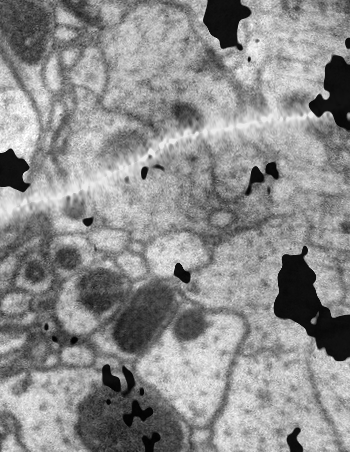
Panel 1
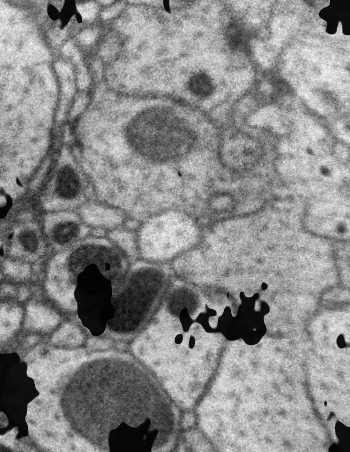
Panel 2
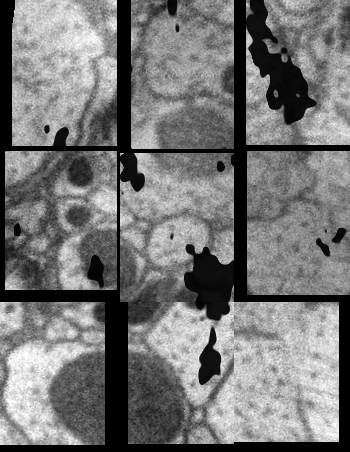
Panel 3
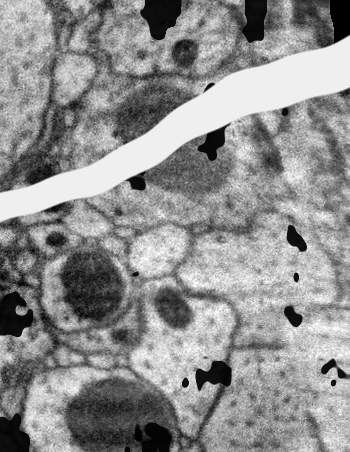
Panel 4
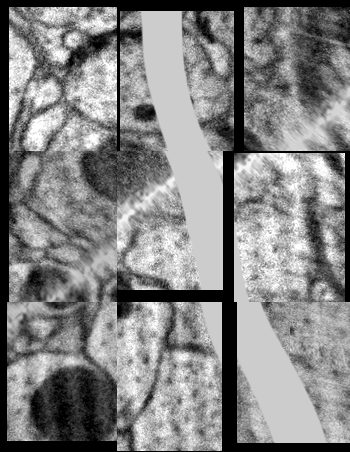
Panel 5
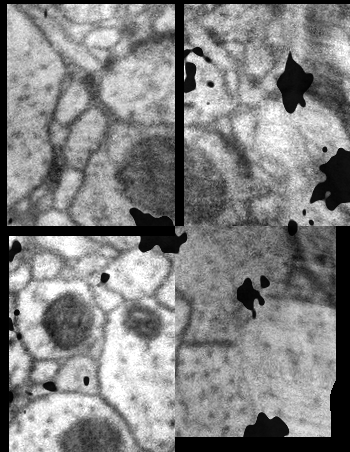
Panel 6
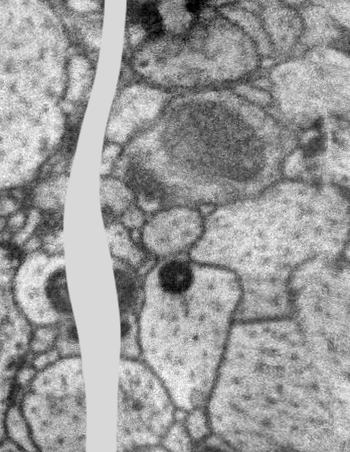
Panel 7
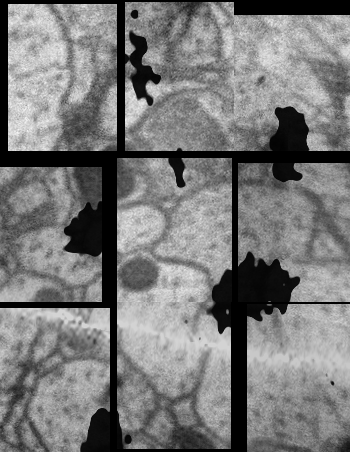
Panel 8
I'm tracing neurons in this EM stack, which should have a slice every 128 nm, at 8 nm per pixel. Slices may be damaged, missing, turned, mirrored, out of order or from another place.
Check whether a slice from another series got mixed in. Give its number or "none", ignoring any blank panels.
none

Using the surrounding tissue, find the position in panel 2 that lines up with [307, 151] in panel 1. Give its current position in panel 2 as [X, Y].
[310, 140]

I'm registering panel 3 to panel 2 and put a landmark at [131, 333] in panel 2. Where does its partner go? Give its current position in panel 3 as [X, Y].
[150, 328]

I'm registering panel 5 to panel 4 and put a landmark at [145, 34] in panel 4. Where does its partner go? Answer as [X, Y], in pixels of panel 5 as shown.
[112, 88]

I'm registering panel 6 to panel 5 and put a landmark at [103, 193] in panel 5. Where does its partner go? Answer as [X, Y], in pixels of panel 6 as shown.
[132, 202]

